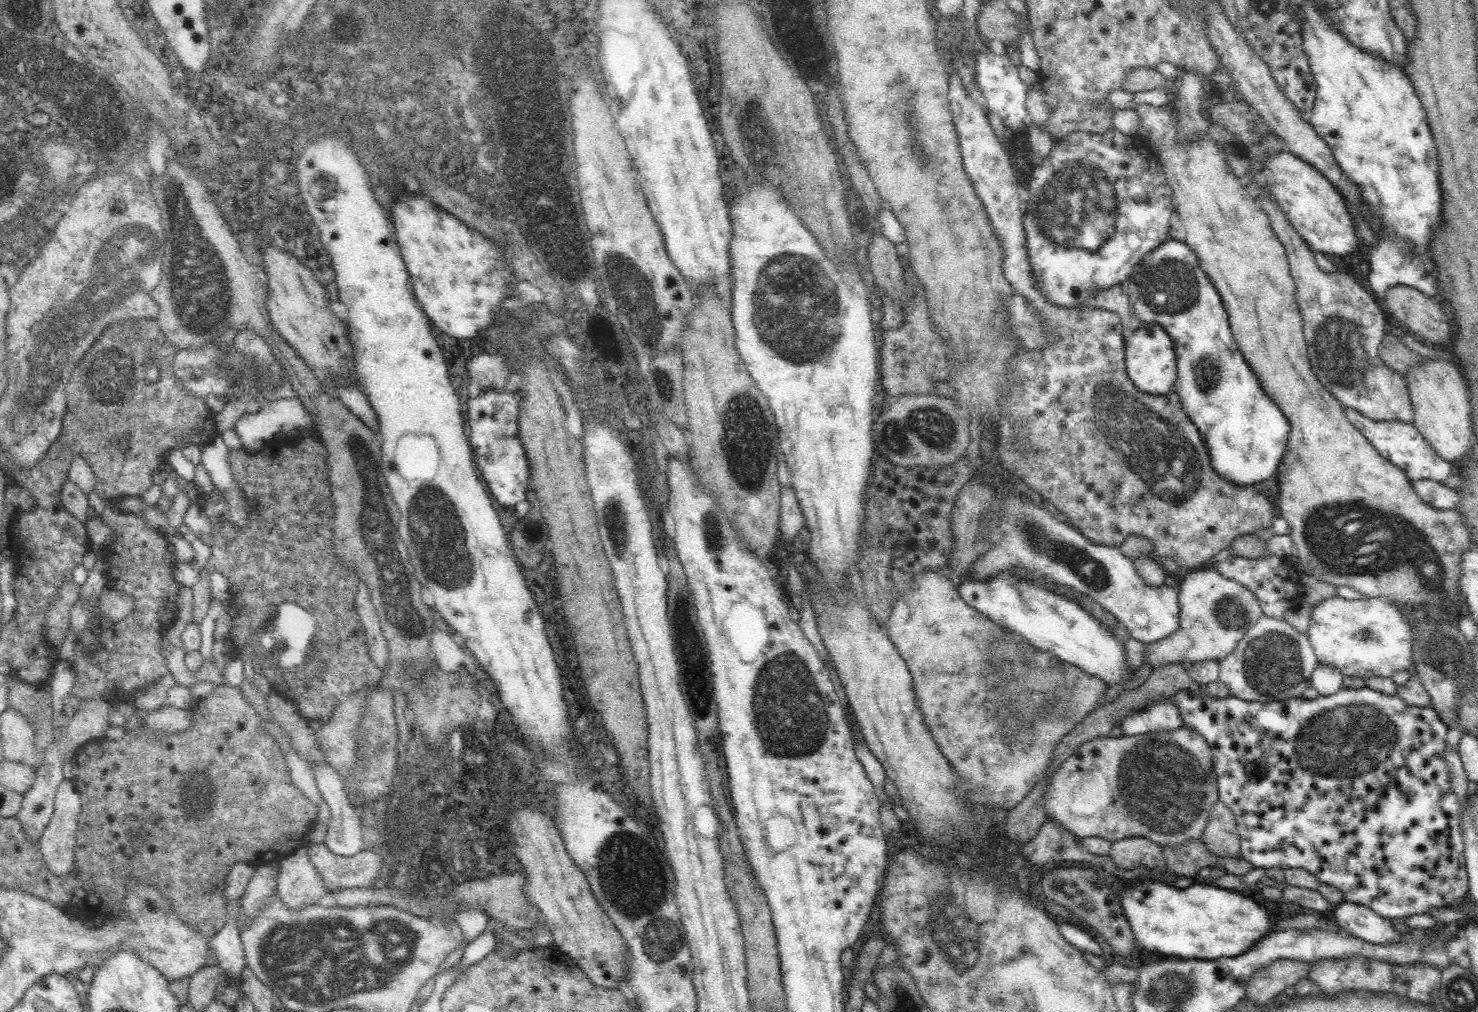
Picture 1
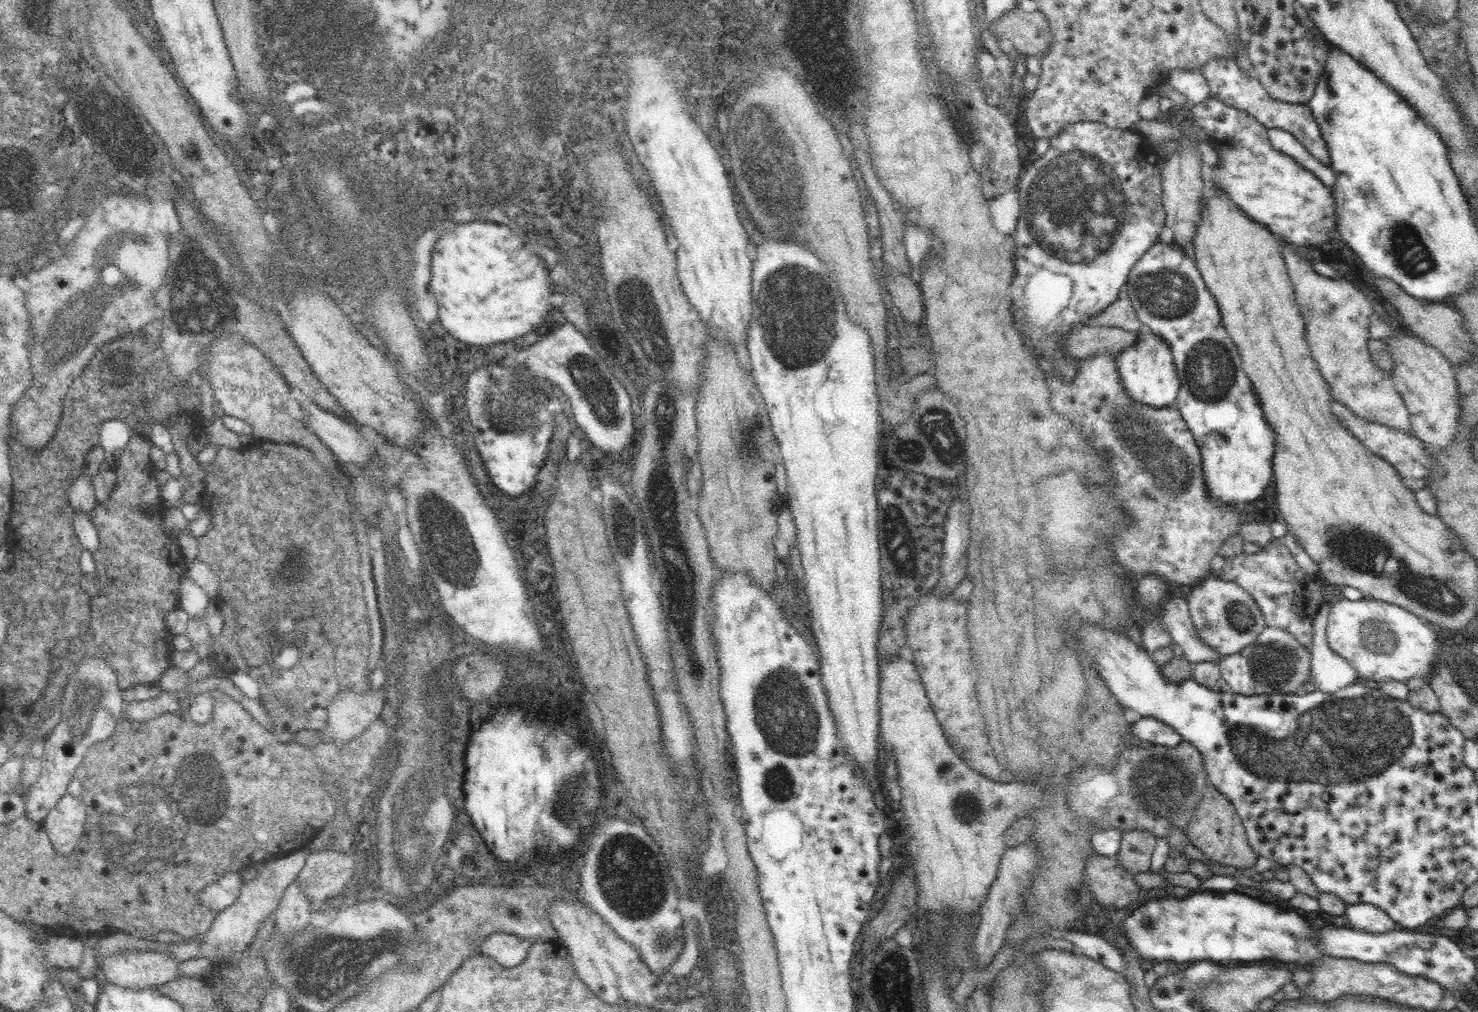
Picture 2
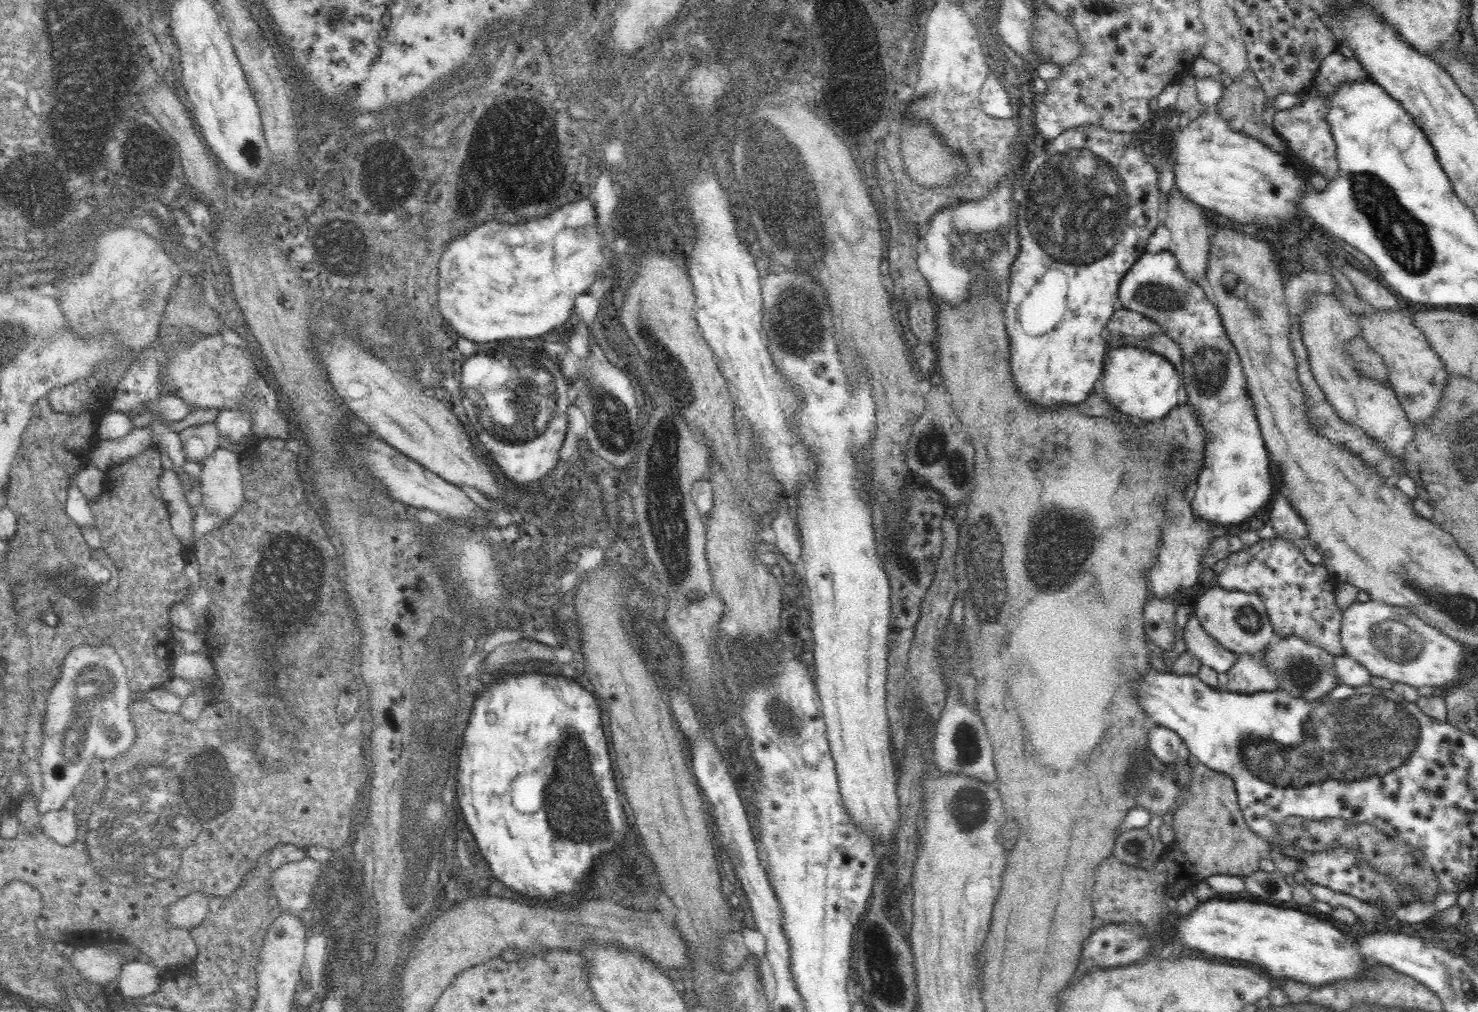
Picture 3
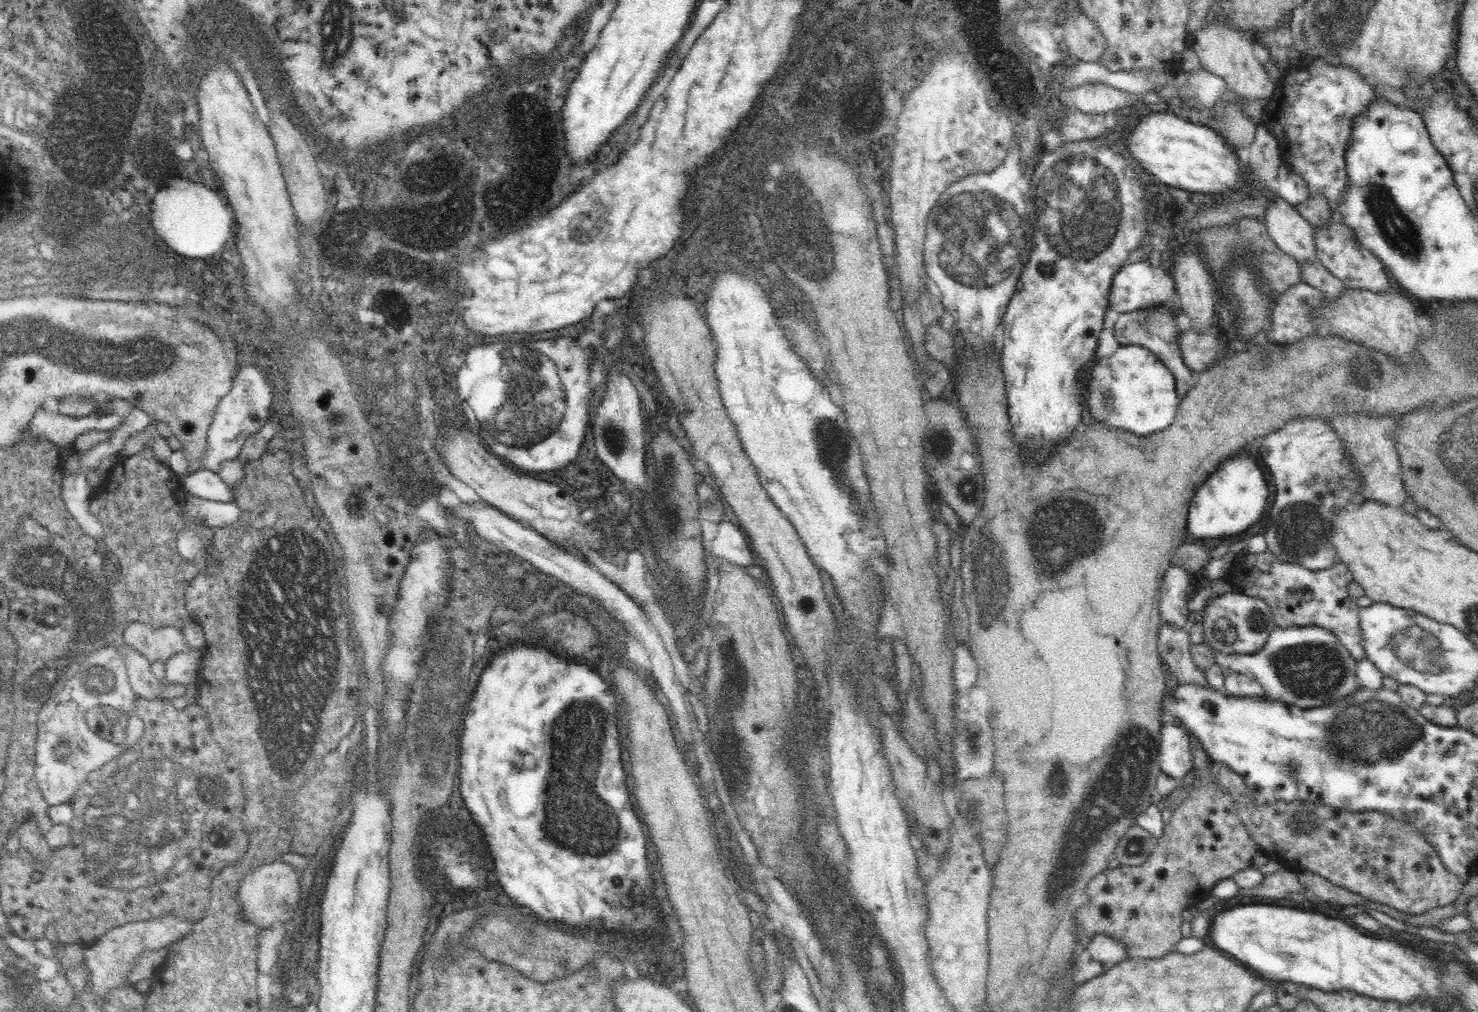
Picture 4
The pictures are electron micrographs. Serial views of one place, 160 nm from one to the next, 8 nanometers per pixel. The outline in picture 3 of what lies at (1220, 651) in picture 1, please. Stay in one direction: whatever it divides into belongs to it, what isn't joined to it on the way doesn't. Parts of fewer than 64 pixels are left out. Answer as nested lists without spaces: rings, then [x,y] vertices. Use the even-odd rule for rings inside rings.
[[[1214,587],[1199,597],[1193,609],[1203,630],[1237,656],[1260,653],[1276,638],[1266,606],[1260,596],[1254,593]]]

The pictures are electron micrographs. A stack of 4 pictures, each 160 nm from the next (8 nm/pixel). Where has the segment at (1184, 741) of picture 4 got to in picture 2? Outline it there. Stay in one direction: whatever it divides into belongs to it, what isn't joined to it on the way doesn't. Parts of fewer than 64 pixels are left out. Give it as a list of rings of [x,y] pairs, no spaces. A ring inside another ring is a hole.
[[[1133,717],[1132,732],[1143,742],[1160,744],[1168,748],[1179,745],[1183,739],[1174,728],[1154,717]]]

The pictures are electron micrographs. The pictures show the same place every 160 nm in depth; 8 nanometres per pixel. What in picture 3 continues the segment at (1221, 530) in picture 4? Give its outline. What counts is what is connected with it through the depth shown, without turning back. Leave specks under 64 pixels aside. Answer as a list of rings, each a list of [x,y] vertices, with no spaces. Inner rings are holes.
[[[1168,251],[1152,254],[1145,252],[1126,272],[1118,288],[1118,299],[1123,307],[1142,313],[1160,325],[1181,348],[1188,404],[1194,409],[1197,421],[1203,426],[1207,436],[1204,460],[1197,476],[1196,486],[1190,507],[1196,517],[1204,518],[1216,526],[1238,524],[1254,515],[1272,496],[1272,476],[1268,452],[1260,432],[1259,422],[1254,411],[1246,377],[1241,366],[1236,347],[1225,331],[1216,306],[1206,297],[1202,286],[1186,279],[1180,271],[1176,257]]]

